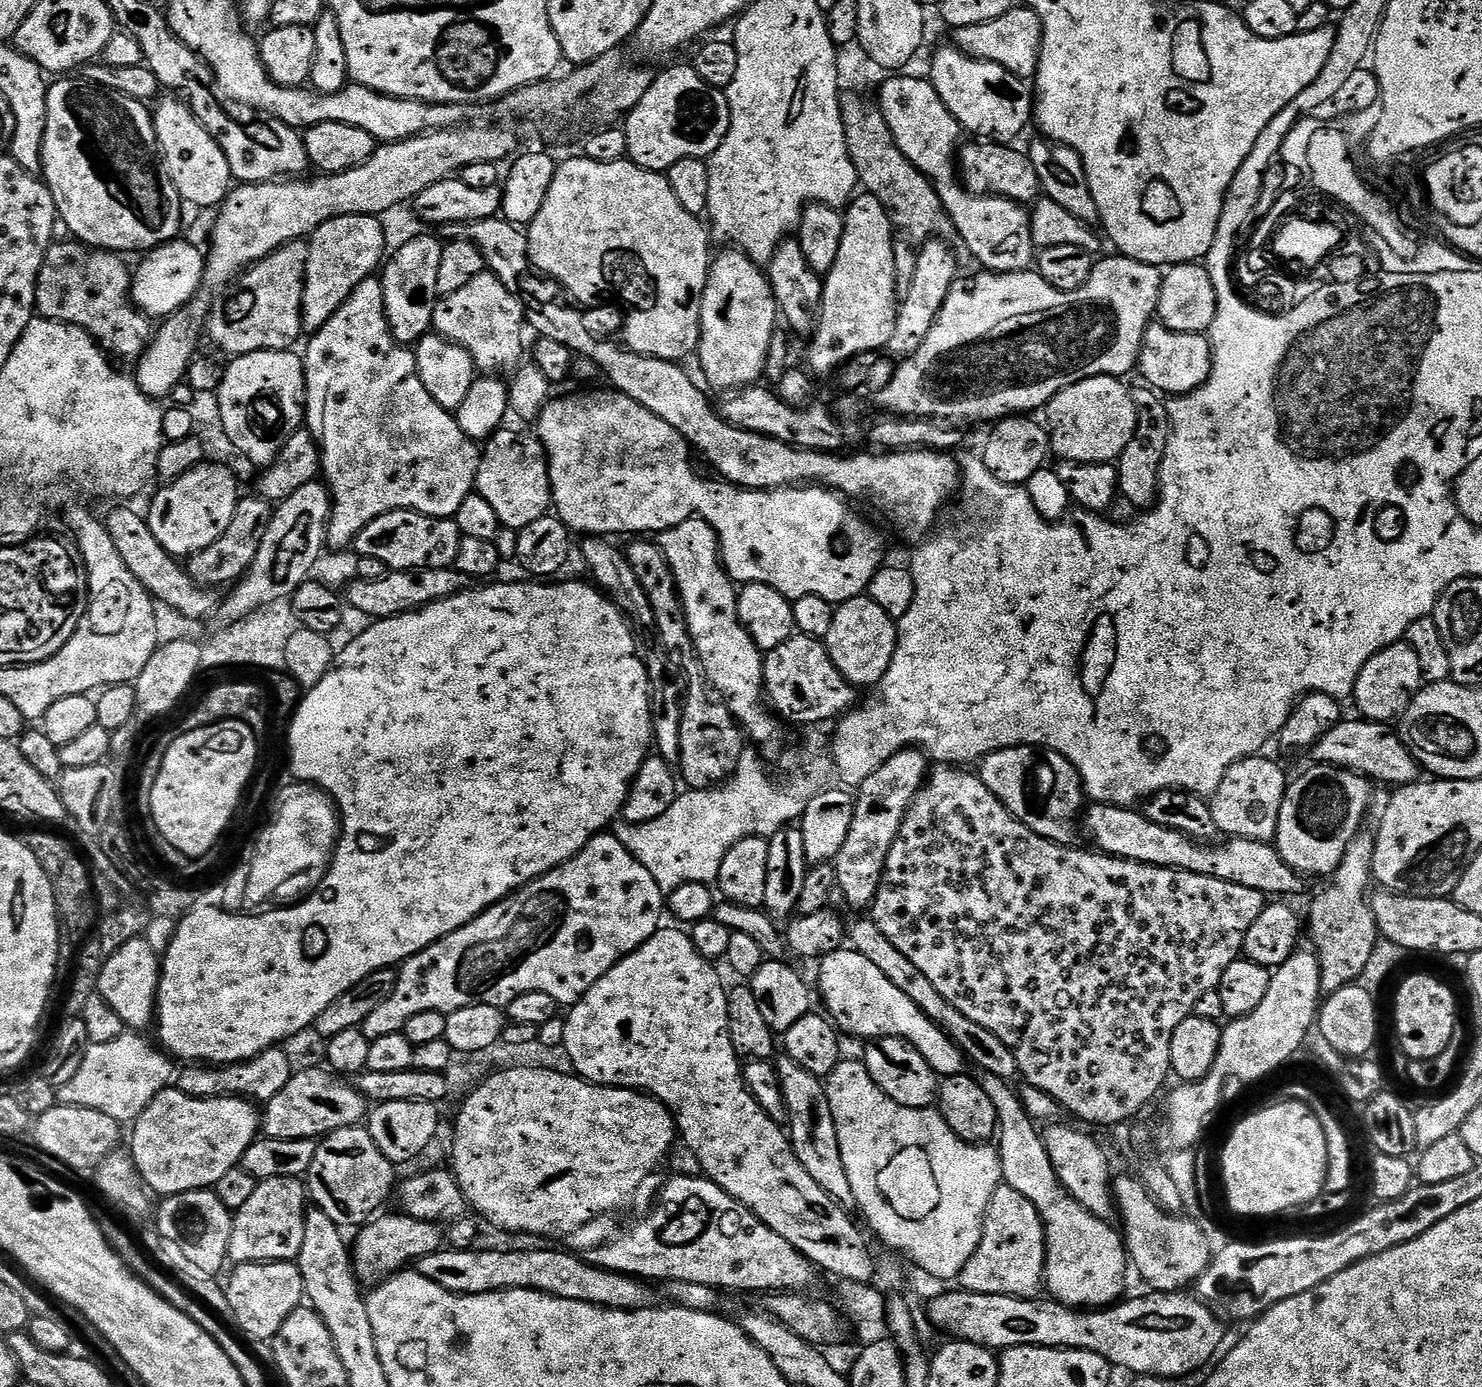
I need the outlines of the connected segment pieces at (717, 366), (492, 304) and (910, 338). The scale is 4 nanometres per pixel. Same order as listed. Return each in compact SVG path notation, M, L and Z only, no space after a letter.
M724 250L708 270L703 298L700 368L716 388L739 390L764 376L772 335L778 327L778 305L765 269L743 250Z
M486 270L478 274L478 278L466 282L462 290L454 290L454 294L446 294L437 299L432 327L439 335L467 349L481 373L505 374L511 368L519 369L525 359L526 308L524 312L516 294Z
M929 238L923 241L917 251L917 266L910 294L898 304L894 334L890 334L890 342L887 346L889 353L893 352L896 358L913 356L922 346L922 342L926 341L926 336L930 334L931 328L940 316L947 295L950 294L951 287L957 279L956 256L944 238Z

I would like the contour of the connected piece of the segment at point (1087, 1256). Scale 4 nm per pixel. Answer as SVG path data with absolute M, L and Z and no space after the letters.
M976 1068L974 1075L998 1110L998 1151L1003 1183L1018 1190L1018 1194L1026 1194L1043 1218L1047 1242L1047 1260L1044 1263L1047 1295L1060 1304L1085 1310L1106 1308L1117 1303L1125 1295L1126 1270L1130 1264L1121 1233L1108 1225L1107 1219L1086 1211L1069 1196L1050 1162L1037 1121L1032 1120L1022 1106L1019 1091L1015 1087L1012 1089L1009 1081L988 1070Z

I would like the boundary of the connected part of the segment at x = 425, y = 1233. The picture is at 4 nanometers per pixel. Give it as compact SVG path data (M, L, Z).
M403 1214L384 1215L377 1215L357 1231L360 1233L357 1234L356 1244L354 1240L354 1247L351 1249L356 1275L365 1285L373 1283L372 1285L379 1286L383 1284L396 1273L405 1271L409 1265L420 1260L426 1254L441 1251L446 1244L446 1232L439 1223L431 1220L419 1220Z

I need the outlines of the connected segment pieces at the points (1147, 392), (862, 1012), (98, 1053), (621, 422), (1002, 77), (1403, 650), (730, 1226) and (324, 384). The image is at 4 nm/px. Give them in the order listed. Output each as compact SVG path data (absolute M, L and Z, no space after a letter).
M1140 386L1140 389L1137 387L1133 391L1132 397L1138 410L1138 426L1134 430L1134 438L1130 438L1130 443L1126 450L1122 450L1118 461L1119 495L1130 498L1139 510L1148 510L1155 505L1160 494L1160 467L1166 458L1166 446L1172 423L1168 417L1168 405L1161 393L1151 387Z
M841 948L823 957L819 964L818 984L829 1009L826 1010L833 1018L833 1021L845 1033L848 1031L856 1036L866 1038L865 1040L880 1039L882 1037L901 1037L903 1040L908 1040L926 1058L926 1062L930 1062L930 1066L935 1070L936 1075L941 1078L963 1076L969 1071L970 1061L965 1056L963 1049L948 1036L943 1028L940 1028L939 1025L932 1021L908 994L904 994L866 956L851 948Z
M126 1032L121 1038L114 1039L113 1042L91 1043L85 1049L82 1067L78 1070L78 1074L70 1082L62 1084L57 1089L57 1101L61 1104L96 1109L100 1113L108 1114L121 1124L133 1123L137 1117L145 1112L146 1106L153 1101L154 1097L175 1081L178 1074L173 1057L159 1047L150 1048L141 1036L143 1035L138 1032Z
M607 391L557 395L549 399L534 424L535 435L548 454L555 515L573 533L605 538L624 536L627 532L659 534L699 517L708 521L720 537L728 575L737 585L765 584L793 602L807 596L821 596L834 606L867 593L874 574L885 563L884 536L874 525L867 524L839 492L823 486L757 490L727 482L711 484L696 473L688 457L688 441L670 422L662 422L658 414L650 414L646 406L626 394Z
M955 46L940 48L932 60L930 79L934 90L942 98L942 102L949 108L950 114L960 124L965 133L973 132L973 137L984 142L1016 142L1016 139L1027 130L1028 124L1034 120L1034 88L1023 76L1015 76L1010 70L998 66L994 62L979 60L974 56L967 56Z
M1406 642L1391 644L1389 648L1383 648L1381 652L1374 654L1374 658L1370 658L1370 662L1366 662L1366 666L1362 666L1351 699L1356 700L1356 708L1360 711L1357 713L1363 719L1375 720L1378 724L1388 724L1389 722L1399 721L1404 711L1410 706L1410 702L1420 693L1424 683L1425 679L1422 674L1422 666L1418 662L1418 654Z
M703 1174L695 1175L670 1177L660 1192L656 1209L649 1216L634 1221L629 1228L622 1229L613 1240L590 1249L586 1253L588 1263L645 1282L681 1280L721 1290L733 1288L736 1292L760 1292L759 1294L808 1290L818 1275L816 1265L806 1259L794 1245L786 1242L782 1234L774 1234L770 1226L763 1224L745 1204L722 1190L722 1186Z
M376 274L367 276L309 340L308 349L302 352L308 390L306 424L318 441L322 476L332 493L327 547L351 549L358 534L387 512L407 510L443 520L455 517L458 506L473 495L482 448L464 433L449 409L434 402L418 374L415 351L393 335L383 279Z

